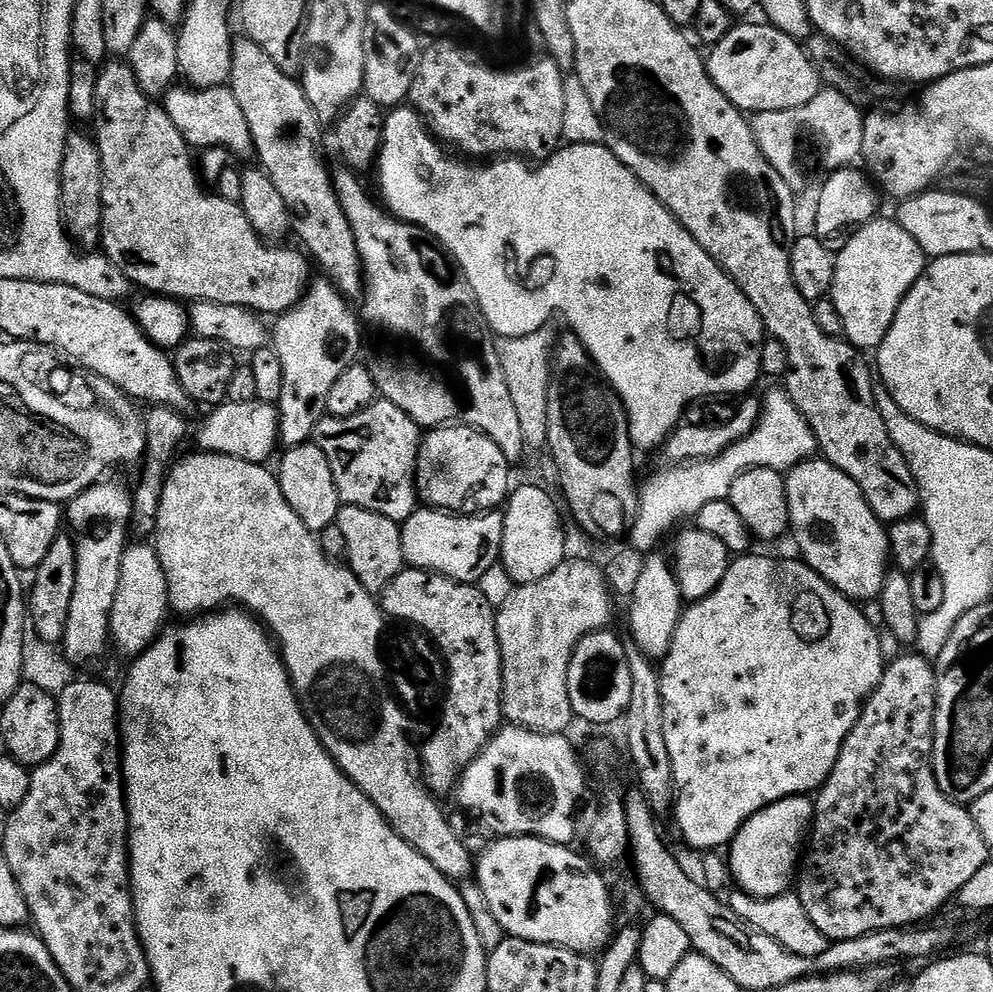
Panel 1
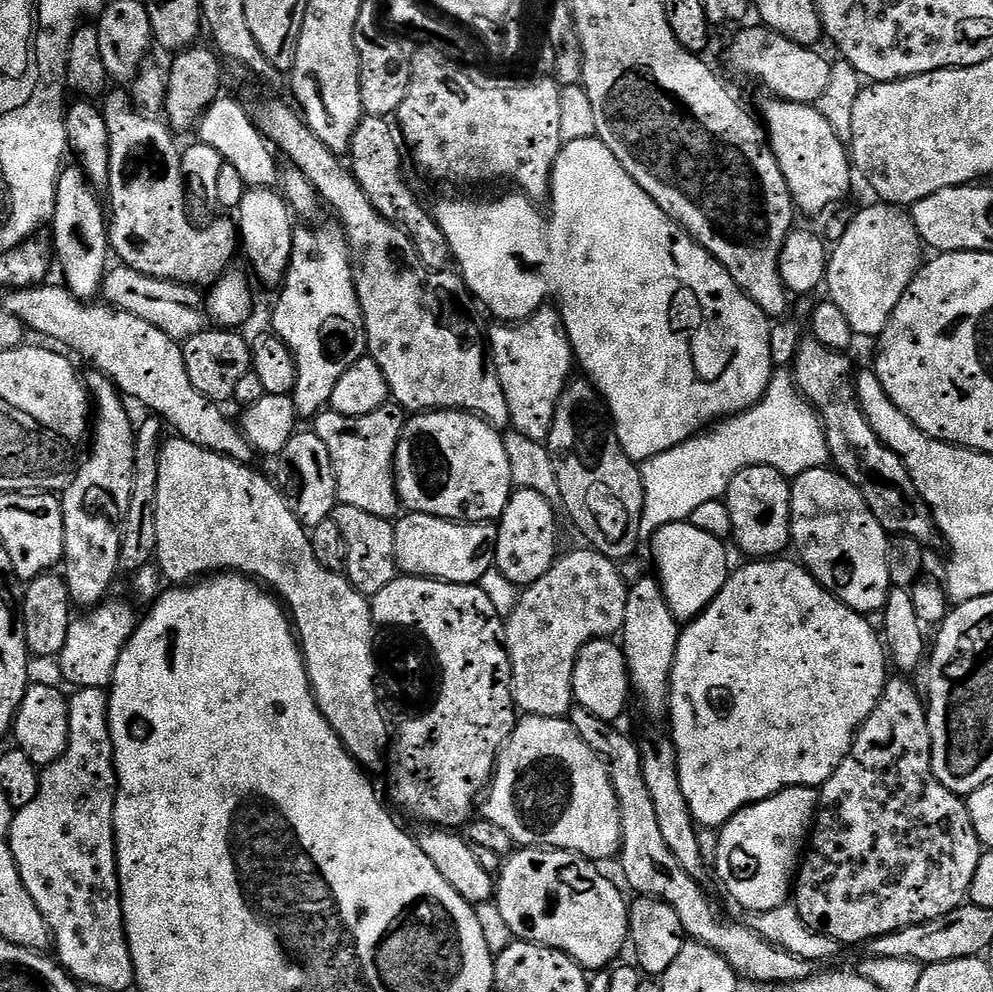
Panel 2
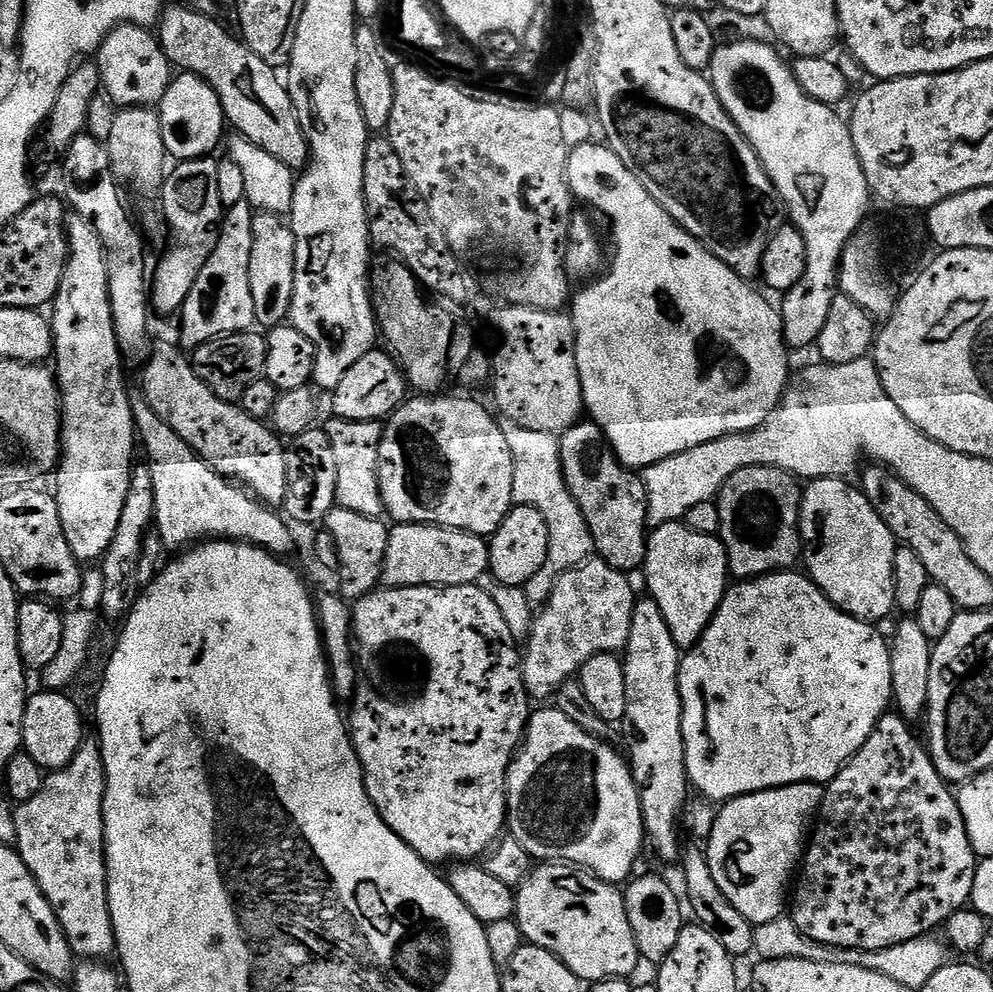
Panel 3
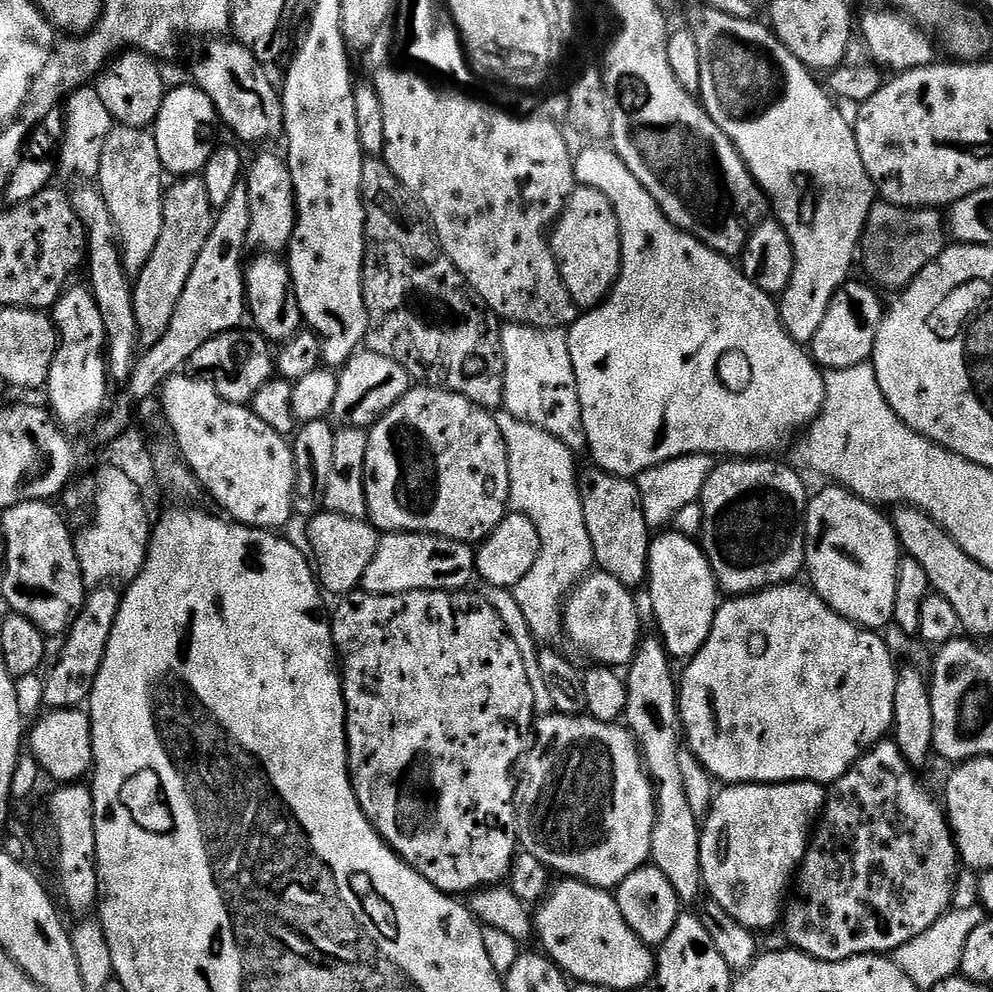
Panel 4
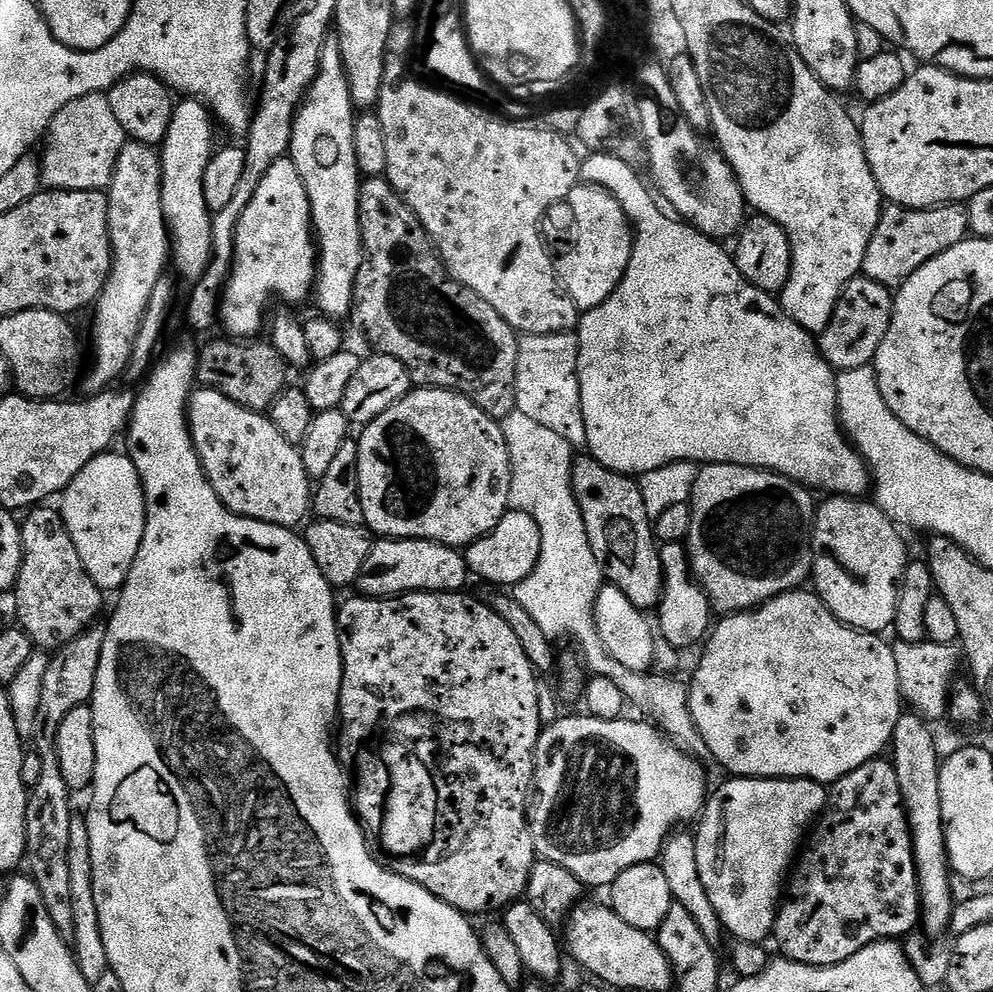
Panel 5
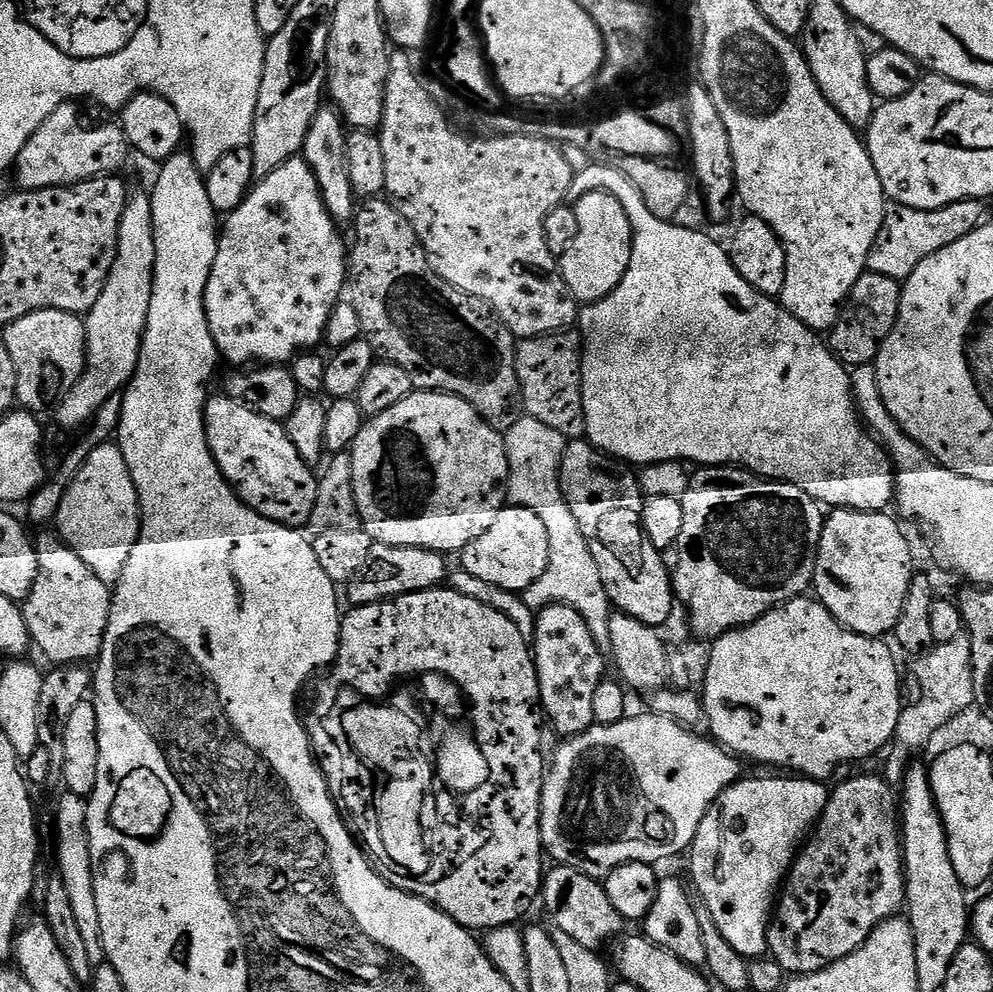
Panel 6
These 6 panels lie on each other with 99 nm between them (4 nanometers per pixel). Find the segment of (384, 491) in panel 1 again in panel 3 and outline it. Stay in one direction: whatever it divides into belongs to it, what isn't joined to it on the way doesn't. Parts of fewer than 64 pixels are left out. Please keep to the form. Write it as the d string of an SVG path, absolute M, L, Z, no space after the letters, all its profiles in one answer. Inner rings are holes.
M332 418L323 430L330 438L330 446L334 450L334 463L338 466L338 486L336 487L336 503L346 510L354 510L354 514L363 516L385 515L384 499L380 493L380 443L384 441L384 424L378 420L341 420Z

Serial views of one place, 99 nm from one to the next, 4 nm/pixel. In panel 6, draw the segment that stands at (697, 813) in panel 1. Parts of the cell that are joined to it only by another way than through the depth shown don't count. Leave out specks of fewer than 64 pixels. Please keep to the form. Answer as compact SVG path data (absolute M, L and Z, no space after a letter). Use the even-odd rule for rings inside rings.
M797 598L789 600L787 604L781 604L779 608L771 608L764 616L759 616L753 624L744 628L736 628L732 632L719 636L711 645L709 654L709 666L705 672L702 683L702 705L707 731L711 739L715 740L722 748L728 749L733 756L743 758L745 761L757 760L760 764L773 764L776 768L793 768L793 773L804 778L823 781L839 764L848 764L851 760L864 760L872 756L884 743L891 741L896 735L898 718L902 707L900 700L900 672L896 669L896 660L892 657L893 649L884 645L883 639L875 636L860 636L851 632L849 628L839 624L826 610L824 605L815 598Z

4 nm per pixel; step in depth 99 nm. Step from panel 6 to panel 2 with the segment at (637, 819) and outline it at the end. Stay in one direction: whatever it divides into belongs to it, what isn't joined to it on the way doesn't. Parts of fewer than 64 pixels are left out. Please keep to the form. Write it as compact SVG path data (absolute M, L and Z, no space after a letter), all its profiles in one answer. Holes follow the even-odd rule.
M559 716L517 719L516 729L496 758L496 771L492 774L487 796L488 801L482 804L483 819L494 822L494 826L502 826L502 830L510 834L513 845L577 852L593 862L608 860L611 856L613 859L619 853L622 818L608 765L578 738L578 730L574 730L571 719Z

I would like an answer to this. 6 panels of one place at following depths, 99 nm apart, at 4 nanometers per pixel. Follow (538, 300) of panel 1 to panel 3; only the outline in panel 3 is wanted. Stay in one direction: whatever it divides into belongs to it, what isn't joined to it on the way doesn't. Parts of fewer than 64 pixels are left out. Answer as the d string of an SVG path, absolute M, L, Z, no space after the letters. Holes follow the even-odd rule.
M589 142L571 149L568 154L568 185L572 188L572 195L577 201L597 208L606 219L612 223L612 244L616 247L616 257L612 260L612 269L608 273L593 279L580 293L575 293L570 304L572 329L576 332L576 361L578 374L582 382L584 407L591 423L596 424L604 432L604 438L612 447L612 454L625 468L643 470L670 458L674 454L682 454L686 450L694 450L694 446L702 446L706 442L714 442L723 436L749 432L759 424L763 424L777 404L781 396L789 387L788 355L790 349L784 342L784 327L782 318L775 303L771 304L763 291L755 292L753 285L744 280L726 262L718 259L712 253L711 247L705 246L696 237L674 222L662 206L658 206L655 198L648 193L646 186L626 170L622 158L614 154L607 143Z

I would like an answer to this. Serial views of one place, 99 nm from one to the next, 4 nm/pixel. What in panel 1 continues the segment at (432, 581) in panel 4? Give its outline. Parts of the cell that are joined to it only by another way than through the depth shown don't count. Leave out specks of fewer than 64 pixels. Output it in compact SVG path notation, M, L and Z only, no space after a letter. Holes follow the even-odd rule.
M420 506L400 525L402 554L408 568L435 572L447 580L475 585L499 561L504 518L499 511L483 514L453 514L431 506Z

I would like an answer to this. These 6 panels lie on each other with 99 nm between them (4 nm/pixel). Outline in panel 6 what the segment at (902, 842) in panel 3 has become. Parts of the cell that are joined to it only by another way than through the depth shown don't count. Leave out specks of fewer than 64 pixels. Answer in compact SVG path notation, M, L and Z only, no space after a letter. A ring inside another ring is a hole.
M883 775L852 776L829 791L824 813L788 869L768 926L768 952L785 974L809 976L858 950L883 920L904 907L904 849L897 793Z

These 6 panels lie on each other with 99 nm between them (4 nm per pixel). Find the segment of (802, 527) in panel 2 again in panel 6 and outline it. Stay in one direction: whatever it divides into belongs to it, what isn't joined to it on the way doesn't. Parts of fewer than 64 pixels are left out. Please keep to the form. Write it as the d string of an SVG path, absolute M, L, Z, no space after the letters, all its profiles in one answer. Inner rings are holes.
M853 508L829 511L816 551L815 599L839 624L860 636L884 638L895 629L914 575L912 548L900 529L901 521L888 515L887 511L855 512Z

